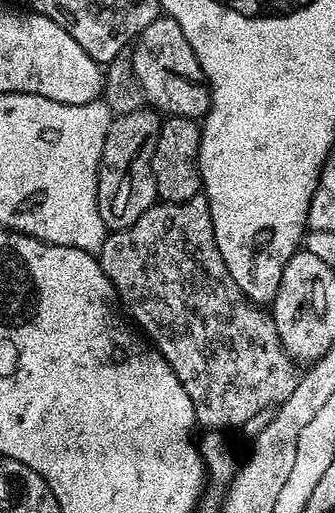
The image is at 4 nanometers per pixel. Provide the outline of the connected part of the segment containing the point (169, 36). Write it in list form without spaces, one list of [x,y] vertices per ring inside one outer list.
[[[161,16],[155,18],[150,24],[146,24],[144,31],[132,43],[130,53],[134,64],[134,76],[138,76],[138,84],[142,84],[142,92],[151,109],[173,118],[203,119],[212,104],[208,80],[204,77],[202,68],[198,64],[198,56],[194,56],[194,48],[190,48],[190,40],[186,40],[186,36],[182,36],[182,28],[178,28],[178,24],[173,18]]]

